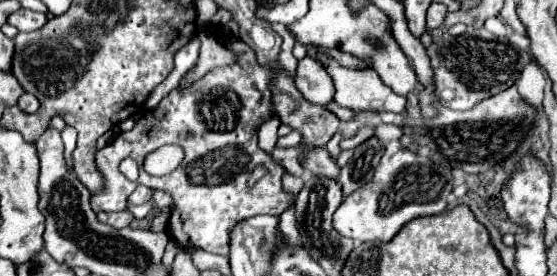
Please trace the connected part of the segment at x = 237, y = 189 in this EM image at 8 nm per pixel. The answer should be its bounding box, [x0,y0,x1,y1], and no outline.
[91,29,293,255]

